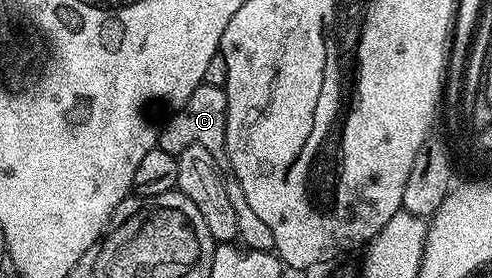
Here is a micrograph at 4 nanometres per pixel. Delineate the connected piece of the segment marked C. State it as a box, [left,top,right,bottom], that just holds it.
[157,83,275,251]

